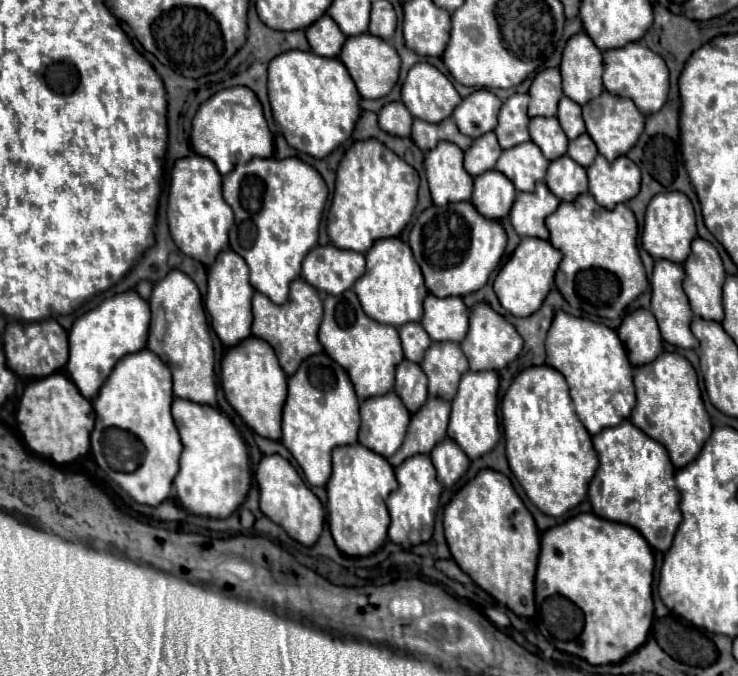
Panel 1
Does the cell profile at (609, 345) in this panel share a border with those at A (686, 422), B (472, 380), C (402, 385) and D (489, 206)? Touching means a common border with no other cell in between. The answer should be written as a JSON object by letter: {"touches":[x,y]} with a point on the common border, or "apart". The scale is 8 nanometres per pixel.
{"A":{"touches":[635,392]},"B":"apart","C":"apart","D":"apart"}

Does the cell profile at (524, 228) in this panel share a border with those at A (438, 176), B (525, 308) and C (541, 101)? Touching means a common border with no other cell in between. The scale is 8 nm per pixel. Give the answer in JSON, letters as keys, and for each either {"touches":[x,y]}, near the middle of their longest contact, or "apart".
{"A":"apart","B":{"touches":[535,237]},"C":"apart"}

